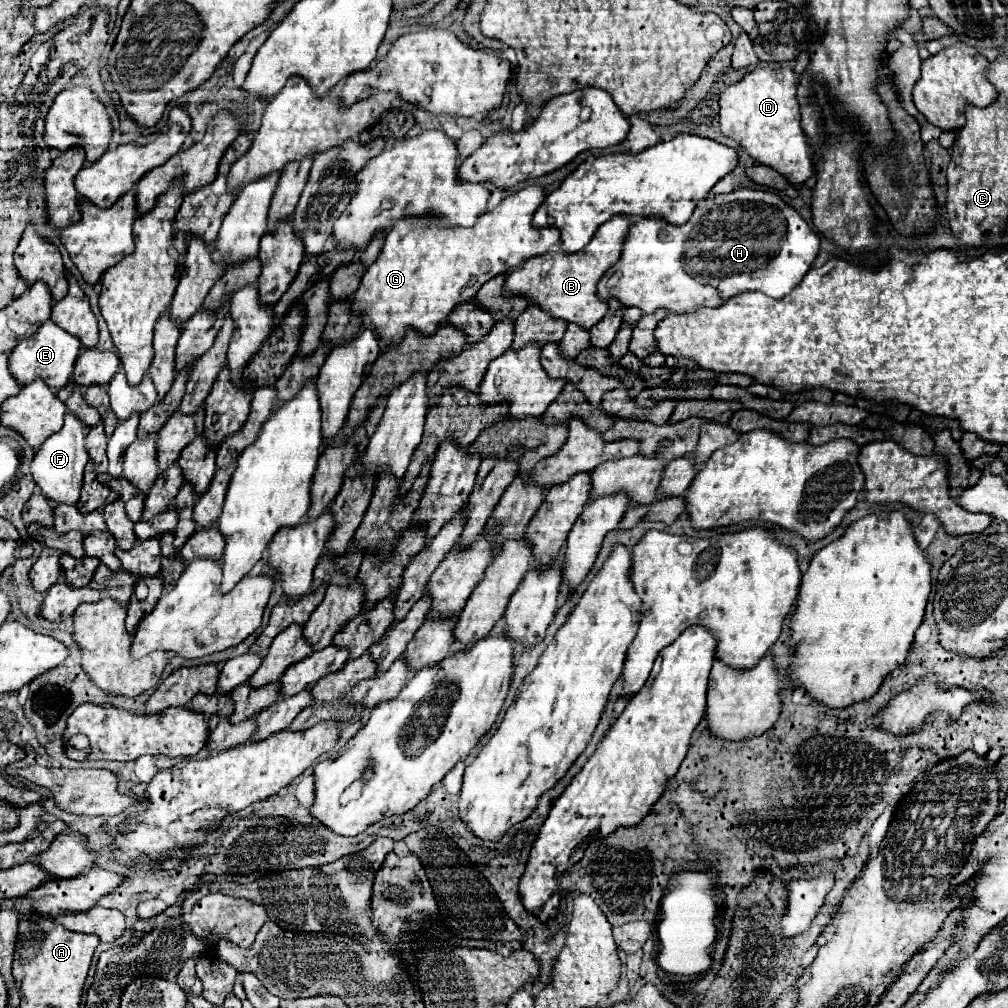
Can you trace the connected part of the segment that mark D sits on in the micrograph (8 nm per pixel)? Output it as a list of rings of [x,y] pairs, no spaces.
[[[766,66],[748,72],[740,82],[720,94],[720,130],[740,142],[746,152],[764,166],[784,174],[792,184],[804,184],[814,172],[814,150],[800,126],[796,90],[800,76],[790,66]]]

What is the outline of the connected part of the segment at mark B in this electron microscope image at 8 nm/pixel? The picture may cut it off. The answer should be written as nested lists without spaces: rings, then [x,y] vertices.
[[[616,214],[596,230],[588,246],[584,246],[574,254],[566,254],[558,250],[558,252],[546,252],[542,256],[528,258],[520,268],[512,270],[506,276],[504,294],[526,296],[528,302],[534,302],[540,308],[548,310],[550,316],[554,318],[574,322],[582,328],[592,328],[608,312],[608,304],[596,294],[596,284],[600,282],[604,272],[620,260],[628,230],[630,230],[630,216]]]

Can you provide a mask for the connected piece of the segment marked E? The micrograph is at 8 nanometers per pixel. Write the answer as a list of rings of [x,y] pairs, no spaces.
[[[48,320],[44,322],[34,336],[24,338],[18,342],[18,346],[12,350],[10,354],[10,372],[14,374],[14,378],[18,380],[18,384],[28,384],[34,378],[42,378],[46,380],[46,384],[52,390],[60,390],[62,386],[68,384],[72,370],[74,370],[74,360],[80,352],[80,340],[78,336],[66,332],[64,328],[60,328],[56,322]]]

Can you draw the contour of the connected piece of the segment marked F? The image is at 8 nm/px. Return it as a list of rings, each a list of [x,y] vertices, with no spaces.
[[[72,412],[66,414],[64,418],[64,426],[60,432],[52,434],[36,452],[30,472],[34,482],[40,486],[42,494],[54,502],[66,502],[66,504],[76,504],[78,496],[80,496],[80,488],[82,488],[82,474],[84,474],[84,466],[88,462],[88,452],[84,446],[84,438],[86,438],[86,426],[82,424],[82,420],[78,416],[74,416]]]

